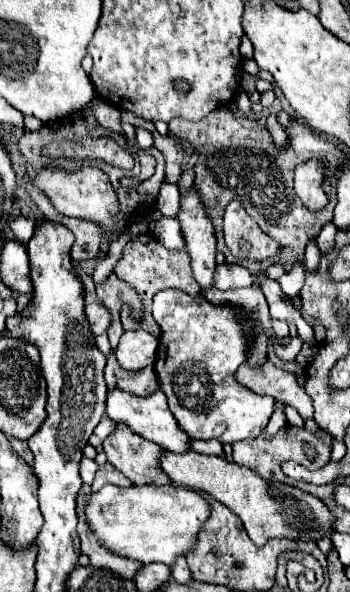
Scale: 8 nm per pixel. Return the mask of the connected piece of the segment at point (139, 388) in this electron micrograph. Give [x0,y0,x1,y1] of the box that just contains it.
[117,367,159,397]

